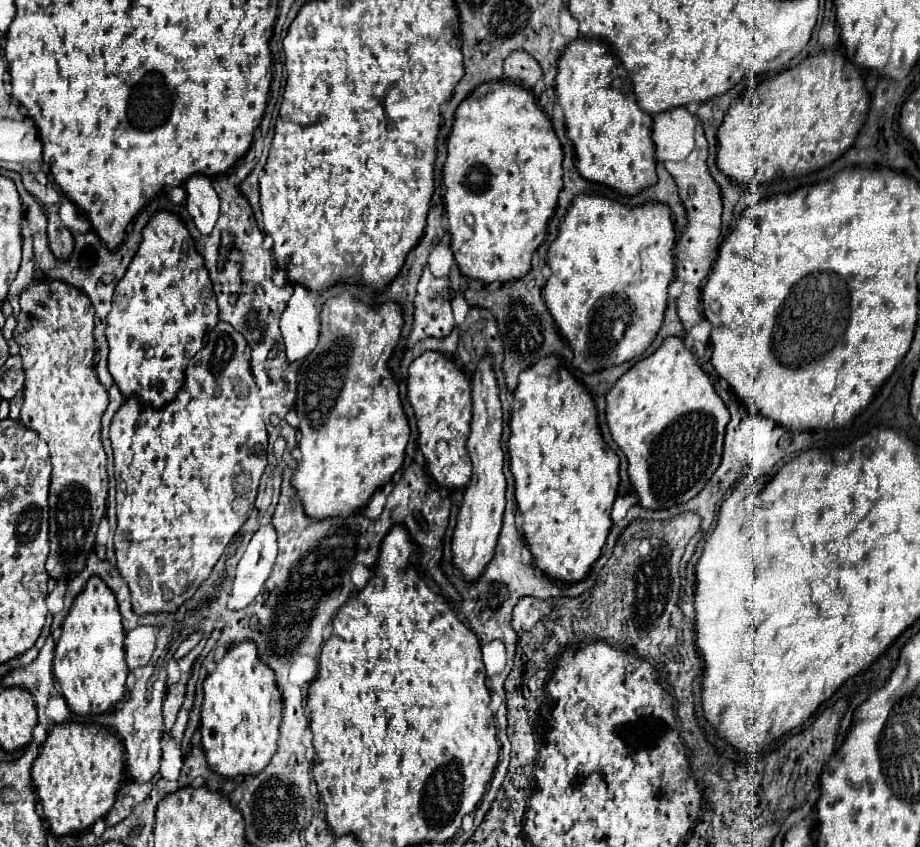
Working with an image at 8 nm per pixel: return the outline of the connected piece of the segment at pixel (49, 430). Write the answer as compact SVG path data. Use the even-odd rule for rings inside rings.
M34 280L28 288L22 290L20 294L20 314L18 314L18 326L14 330L14 340L20 344L20 356L24 360L24 374L26 374L26 384L24 384L24 404L22 404L22 412L20 412L20 422L30 428L36 430L38 436L42 440L48 442L50 448L50 458L52 458L52 480L50 480L50 554L46 560L46 570L52 578L72 578L74 574L78 574L84 568L84 562L88 558L88 554L94 550L94 540L96 540L96 530L100 524L100 518L106 512L106 496L108 496L108 474L106 474L106 452L102 446L102 438L100 438L100 418L108 406L108 392L106 388L102 388L96 372L94 372L94 354L96 354L96 340L92 336L94 330L94 306L90 304L90 298L84 292L78 292L78 288L70 288L70 284L62 282L62 280Z

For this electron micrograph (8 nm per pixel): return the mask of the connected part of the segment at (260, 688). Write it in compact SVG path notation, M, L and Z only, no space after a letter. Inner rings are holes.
M244 640L240 644L234 644L232 648L228 648L224 658L216 662L216 670L204 680L200 734L210 768L228 778L234 778L238 774L258 774L260 770L266 768L266 764L276 752L276 744L280 738L280 722L282 722L282 696L276 686L274 670L270 670L268 664L262 662L254 642Z

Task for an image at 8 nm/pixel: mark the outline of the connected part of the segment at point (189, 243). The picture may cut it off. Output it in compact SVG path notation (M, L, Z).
M158 210L144 226L140 248L132 258L124 278L116 284L114 304L108 314L108 370L120 392L124 396L138 394L142 402L150 402L154 408L174 400L184 384L186 364L204 346L206 334L216 326L216 322L218 306L214 300L214 290L210 288L206 264L202 264L202 256L198 256L198 250L194 248L194 238L176 214Z

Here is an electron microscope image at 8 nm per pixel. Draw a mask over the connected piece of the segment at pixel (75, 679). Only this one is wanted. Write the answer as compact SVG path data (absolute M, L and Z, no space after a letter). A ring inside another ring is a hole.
M92 576L86 588L74 598L68 616L62 622L62 634L54 652L54 678L66 700L76 714L102 714L108 712L126 694L126 650L124 628L120 622L118 602L114 592L102 578Z

